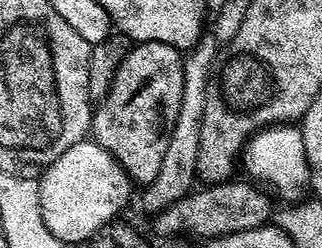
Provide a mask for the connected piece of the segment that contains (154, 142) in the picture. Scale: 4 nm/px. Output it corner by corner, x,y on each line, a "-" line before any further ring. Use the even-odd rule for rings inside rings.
163,43
131,46
116,69
106,95
93,108
93,142
112,153
114,160
125,169
135,184
150,183
160,170
164,149
168,149
170,134
180,113
182,61
183,56
178,48

